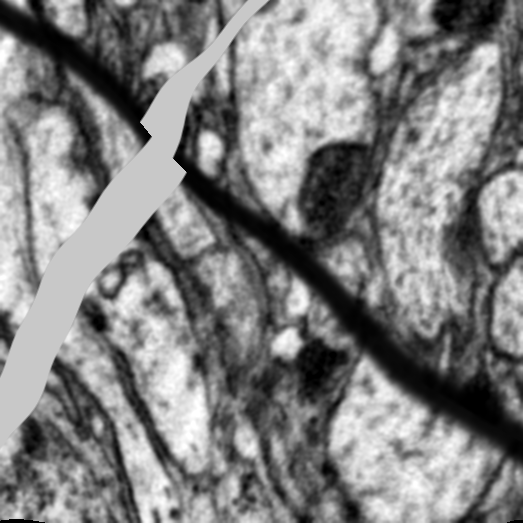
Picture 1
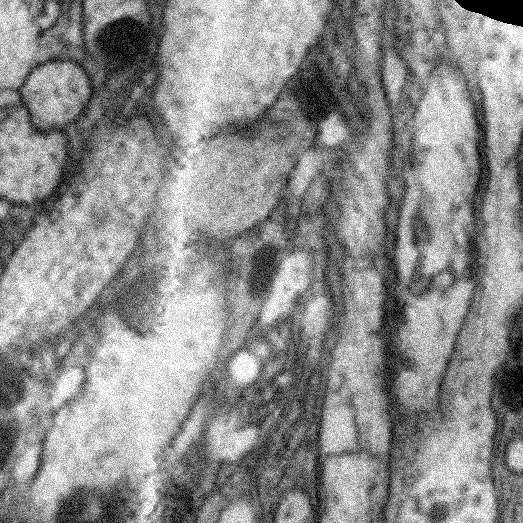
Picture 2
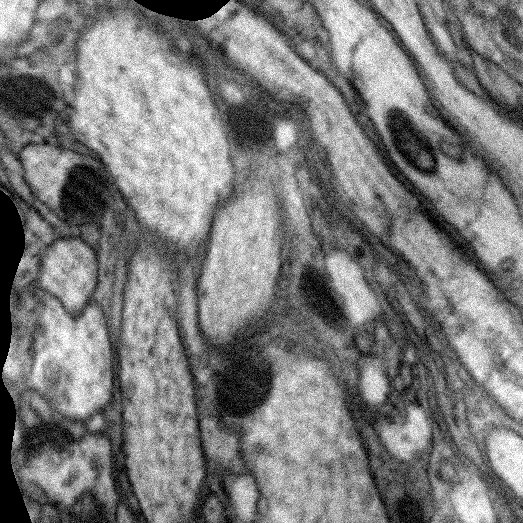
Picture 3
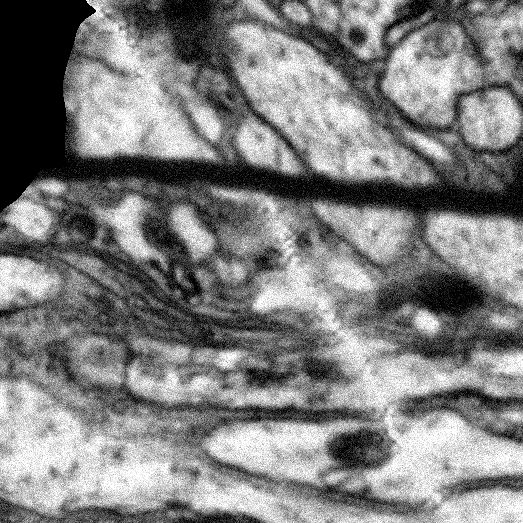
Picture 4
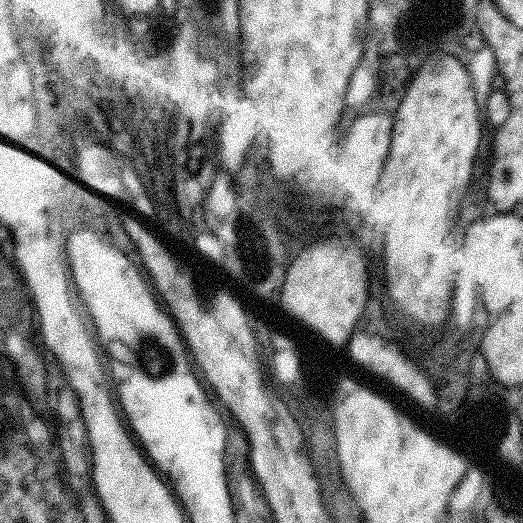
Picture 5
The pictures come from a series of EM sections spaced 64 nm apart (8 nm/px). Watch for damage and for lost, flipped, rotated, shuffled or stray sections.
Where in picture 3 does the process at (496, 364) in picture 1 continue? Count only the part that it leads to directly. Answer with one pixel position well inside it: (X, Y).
(89, 234)

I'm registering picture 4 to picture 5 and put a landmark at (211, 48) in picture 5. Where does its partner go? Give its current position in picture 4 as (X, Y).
(114, 188)

